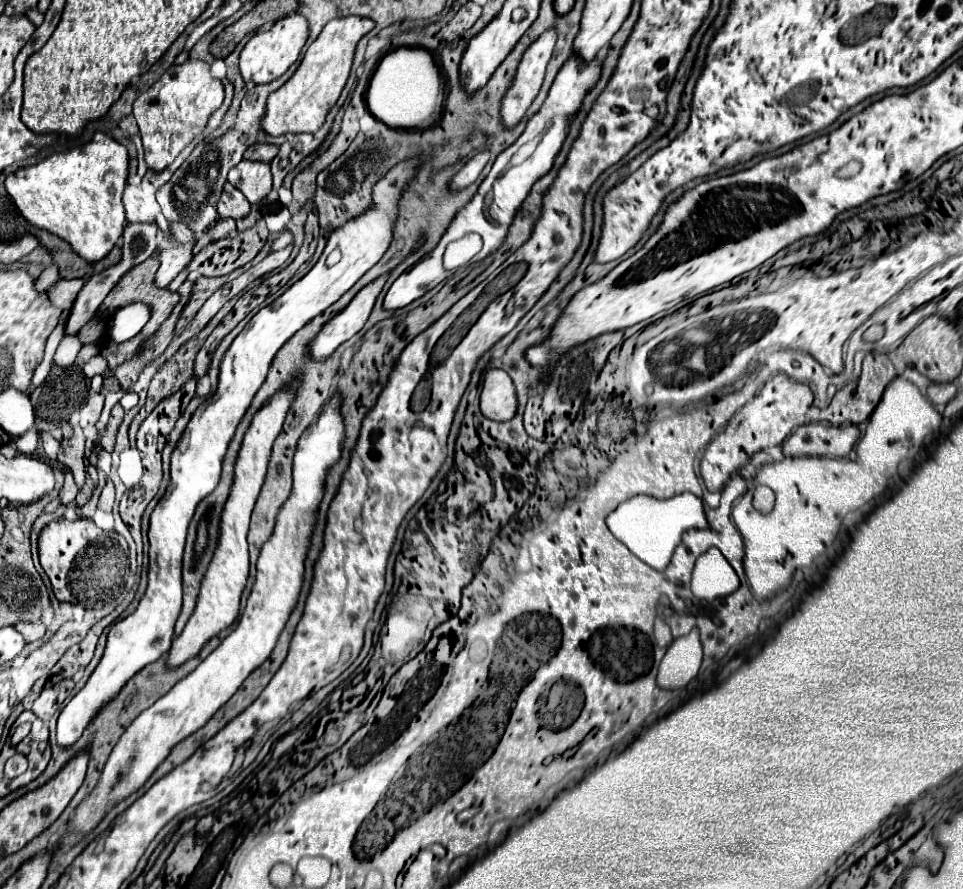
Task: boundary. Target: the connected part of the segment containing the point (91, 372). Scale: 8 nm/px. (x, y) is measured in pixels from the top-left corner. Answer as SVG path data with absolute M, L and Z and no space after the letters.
M98 353L98 355L94 355L84 367L82 367L82 371L84 371L84 375L86 377L94 377L94 375L104 375L106 373L106 369L108 369L108 361Z

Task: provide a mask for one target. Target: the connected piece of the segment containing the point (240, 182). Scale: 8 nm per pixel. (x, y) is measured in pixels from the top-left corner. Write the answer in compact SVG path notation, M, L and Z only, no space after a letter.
M240 161L228 173L228 181L244 193L244 197L256 205L260 203L272 189L270 165L262 161Z

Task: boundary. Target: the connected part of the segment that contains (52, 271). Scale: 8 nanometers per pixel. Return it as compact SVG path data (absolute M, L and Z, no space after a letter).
M50 265L50 267L44 269L42 275L36 279L36 287L38 287L40 291L46 291L56 279L58 279L58 267L56 267L56 265Z

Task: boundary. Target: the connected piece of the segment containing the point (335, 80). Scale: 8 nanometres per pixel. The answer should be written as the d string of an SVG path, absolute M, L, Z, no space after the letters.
M338 17L332 19L318 39L308 47L304 53L300 67L296 73L274 93L268 97L266 113L260 121L260 129L266 135L278 137L286 133L316 133L328 111L336 105L340 91L346 85L352 59L354 59L354 49L356 43L374 27L374 21L368 17Z

